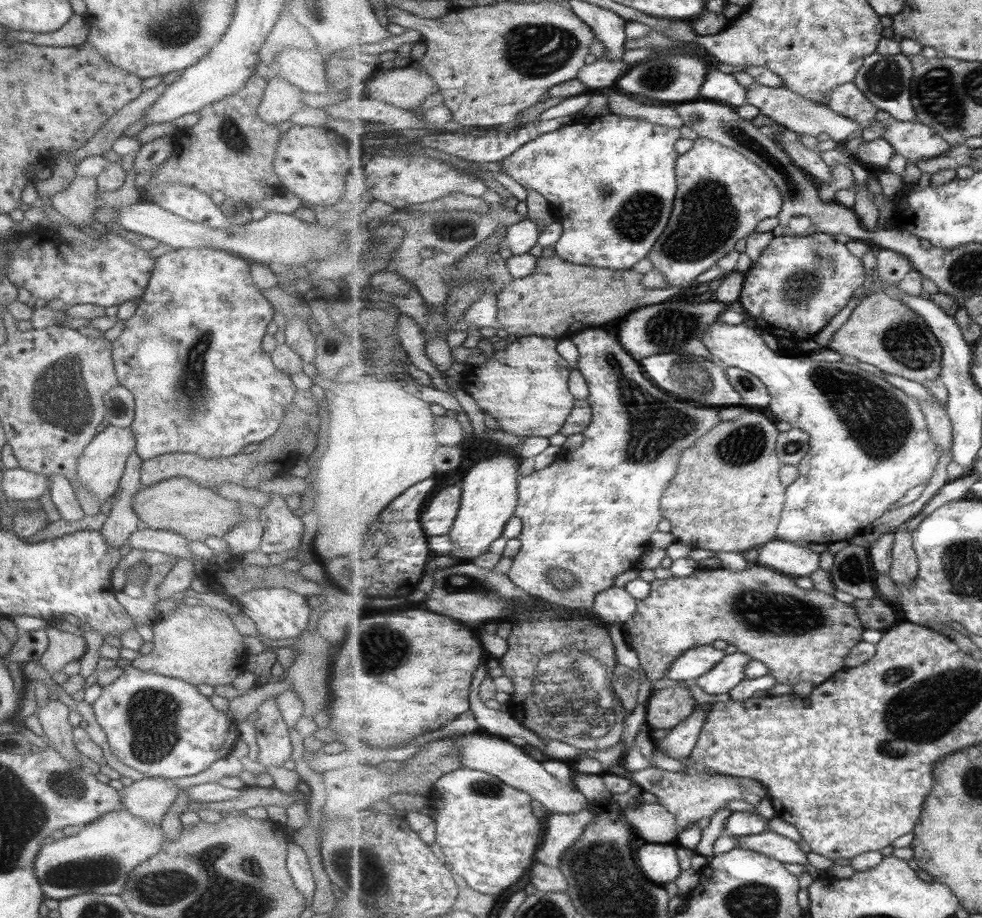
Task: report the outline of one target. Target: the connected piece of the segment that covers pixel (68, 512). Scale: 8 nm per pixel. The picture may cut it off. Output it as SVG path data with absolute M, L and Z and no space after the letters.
M50 474L49 494L51 502L57 512L61 514L63 520L79 520L83 518L84 512L81 510L75 498L72 486L60 474Z

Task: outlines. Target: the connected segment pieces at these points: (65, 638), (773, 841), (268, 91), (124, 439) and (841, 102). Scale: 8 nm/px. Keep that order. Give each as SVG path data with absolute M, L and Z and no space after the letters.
M52 625L46 627L43 634L47 636L48 646L38 658L37 663L50 676L52 673L61 671L68 662L79 660L86 651L86 643L83 638L69 634L69 632L61 632Z
M767 830L761 834L736 837L736 840L736 847L763 853L783 864L807 864L807 853L799 848L799 844L777 832Z
M269 75L267 86L257 108L257 118L263 124L278 125L289 118L293 113L303 109L301 90L283 80L281 76Z
M105 424L105 428L98 432L81 451L77 459L76 475L98 500L100 506L108 496L113 496L116 491L120 476L124 471L125 461L135 445L136 440L130 427L119 428Z
M847 82L839 85L825 97L825 105L842 116L857 121L859 125L869 125L877 120L879 108L855 85Z

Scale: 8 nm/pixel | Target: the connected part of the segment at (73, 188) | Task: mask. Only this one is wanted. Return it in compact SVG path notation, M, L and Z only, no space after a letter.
M76 176L64 191L57 192L50 198L52 207L57 210L65 219L69 219L71 225L75 228L88 227L89 221L93 220L93 213L98 208L93 203L96 199L96 182L93 177L79 177Z

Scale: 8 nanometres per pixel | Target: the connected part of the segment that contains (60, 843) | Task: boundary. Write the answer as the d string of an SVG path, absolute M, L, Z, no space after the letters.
M125 808L104 812L80 827L77 834L42 845L34 860L35 876L44 896L55 900L88 892L119 895L126 876L148 856L157 854L164 839L159 824L150 825Z

